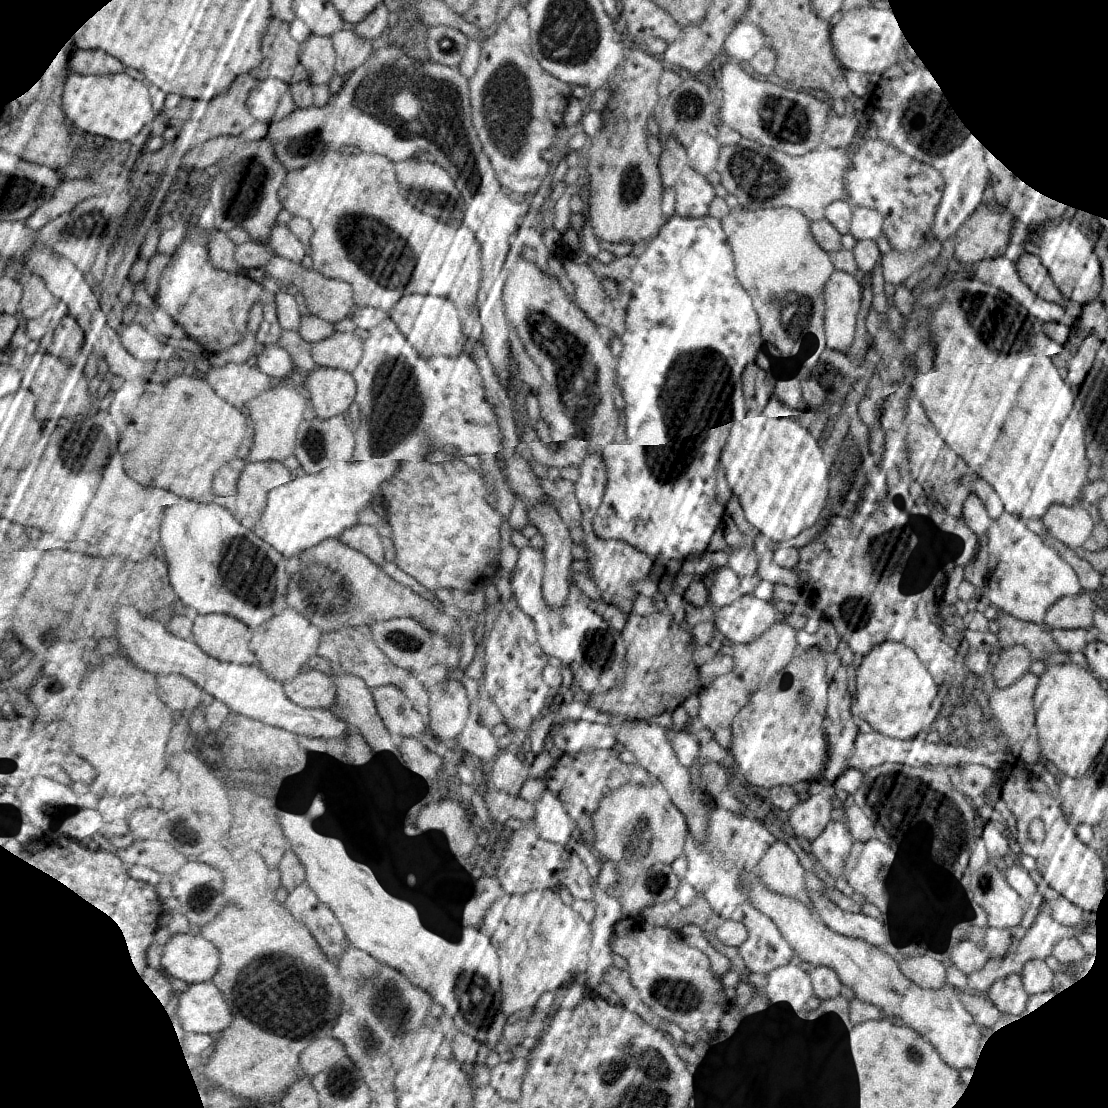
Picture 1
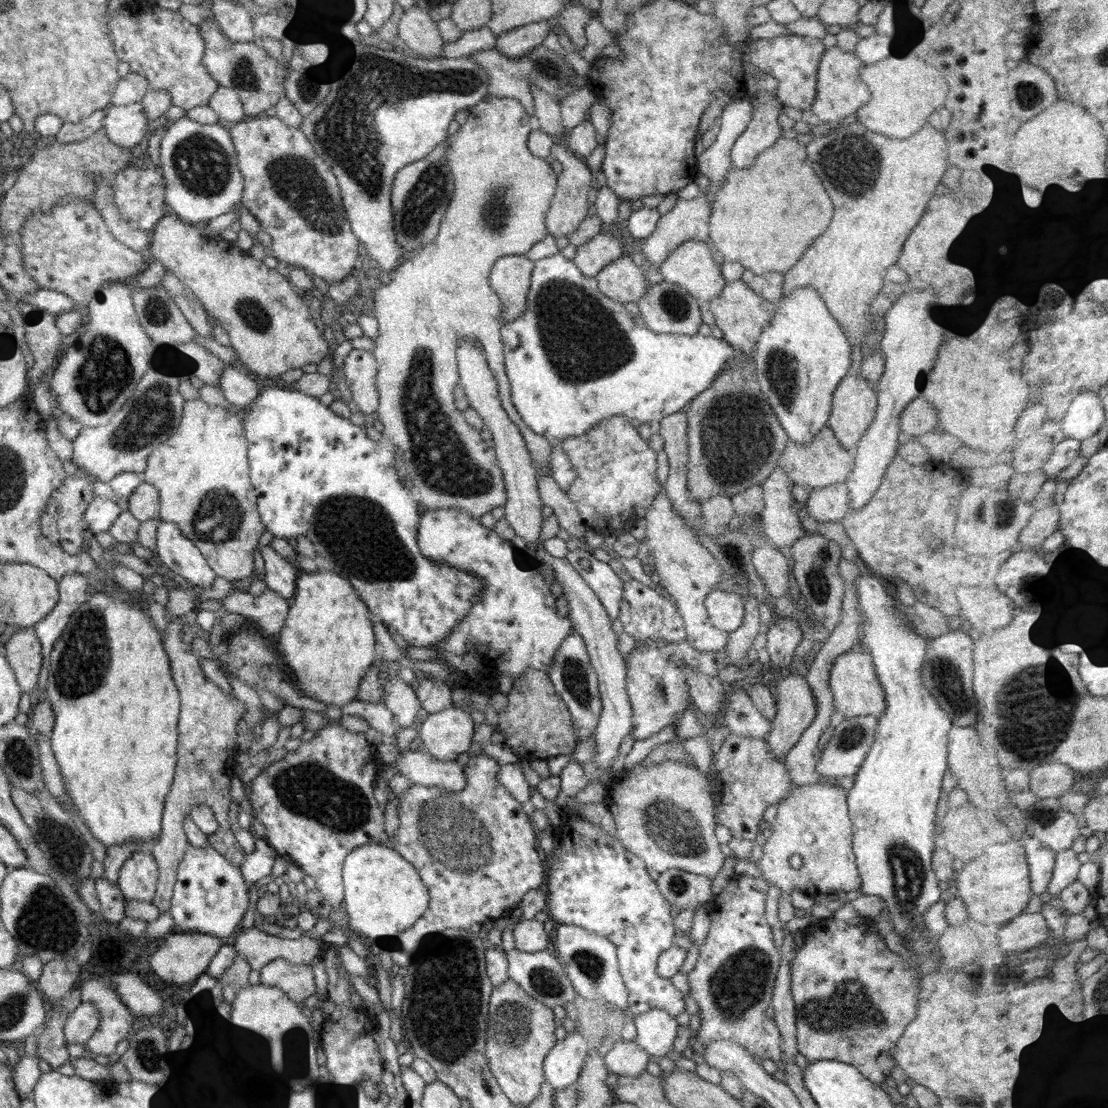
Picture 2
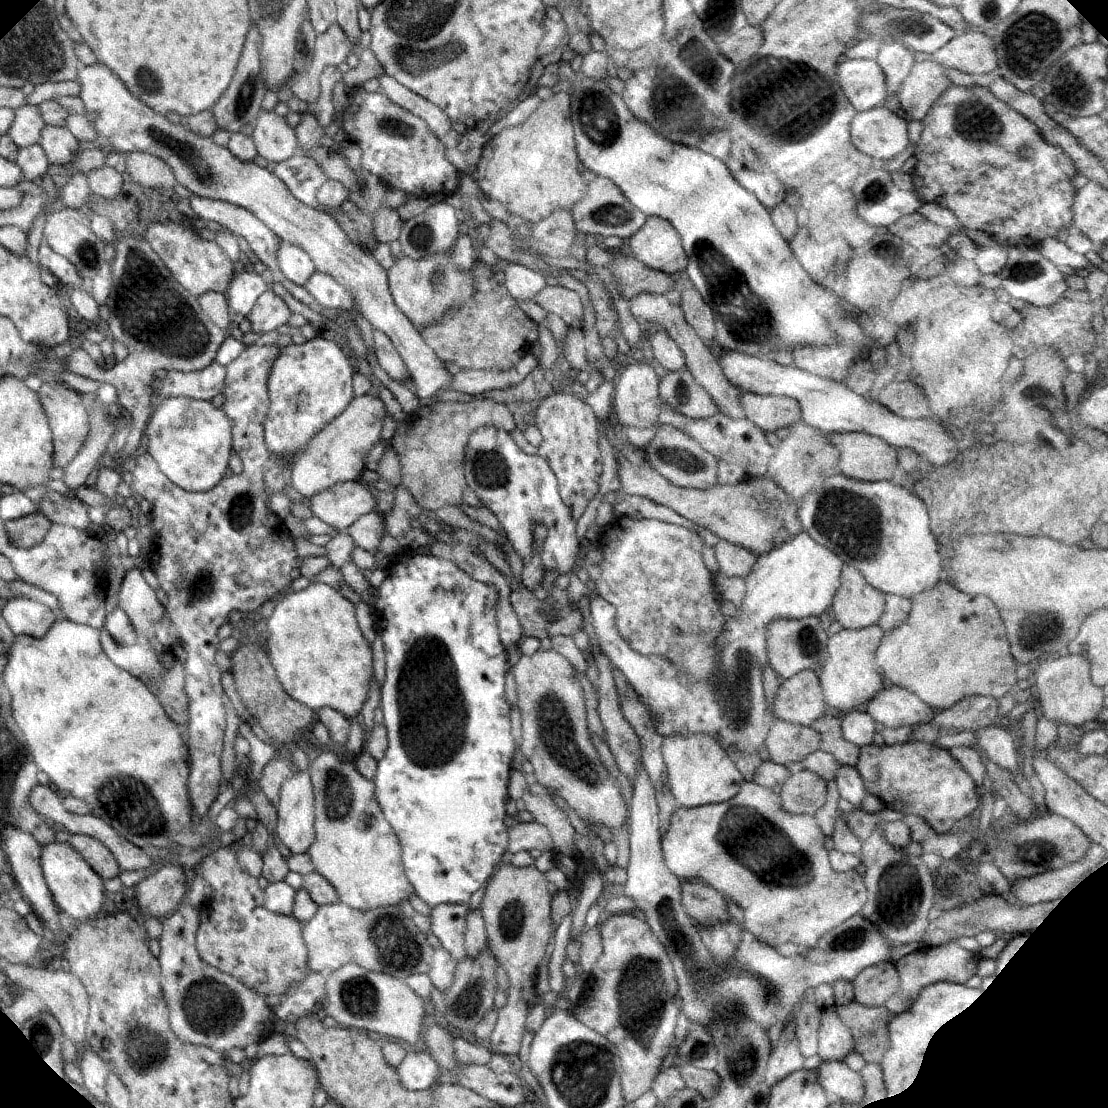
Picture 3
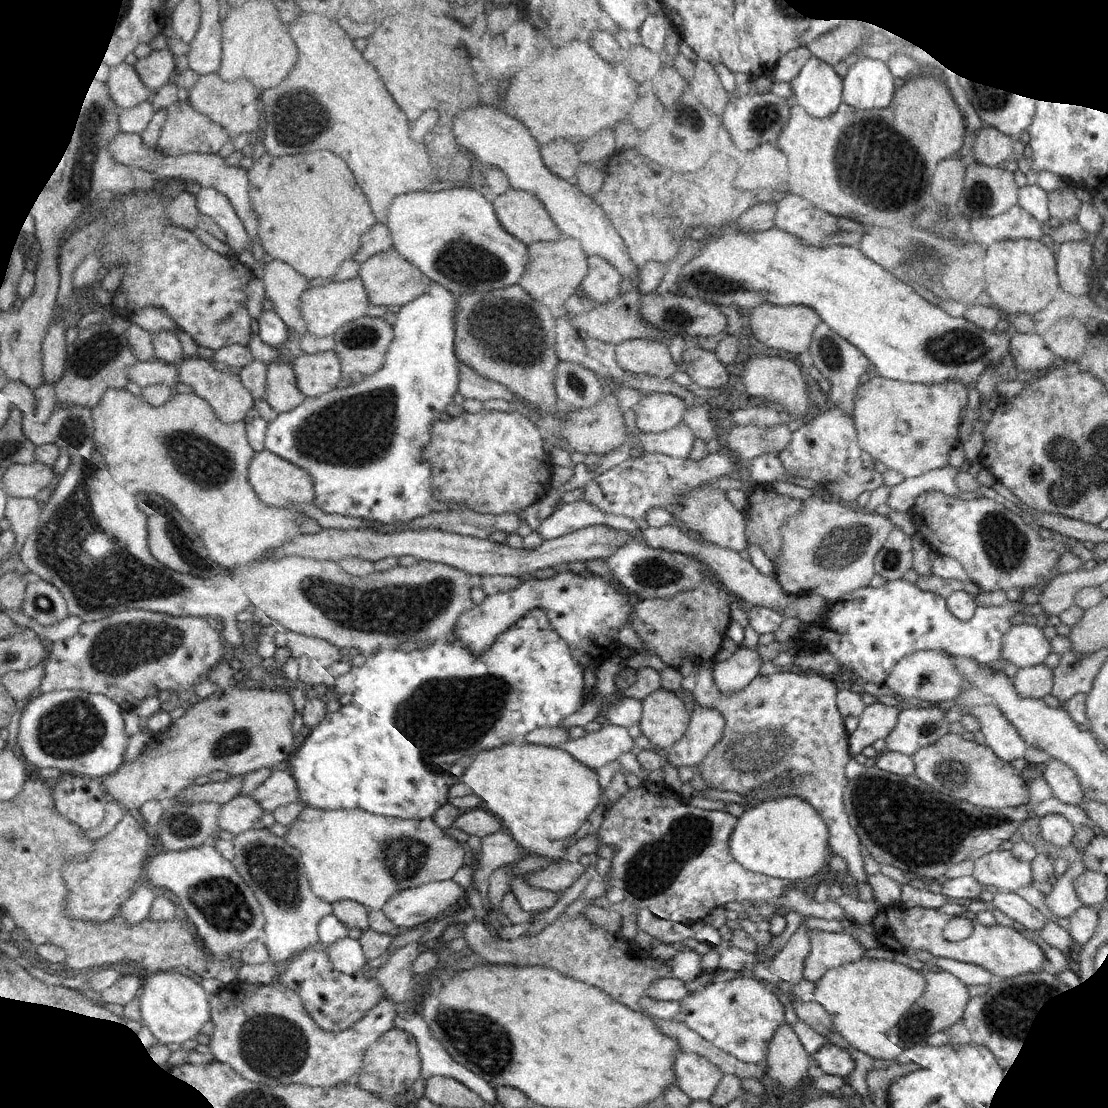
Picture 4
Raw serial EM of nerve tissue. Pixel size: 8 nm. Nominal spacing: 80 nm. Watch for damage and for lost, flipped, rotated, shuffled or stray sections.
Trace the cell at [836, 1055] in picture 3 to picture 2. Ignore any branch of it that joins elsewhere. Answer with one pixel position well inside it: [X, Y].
[417, 29]

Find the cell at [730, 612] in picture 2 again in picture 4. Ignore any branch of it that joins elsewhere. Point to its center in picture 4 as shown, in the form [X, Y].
[657, 411]

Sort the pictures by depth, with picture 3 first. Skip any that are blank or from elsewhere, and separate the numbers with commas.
3, 1, 4, 2

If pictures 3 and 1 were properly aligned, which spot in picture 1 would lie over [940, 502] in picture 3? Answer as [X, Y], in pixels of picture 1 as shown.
[151, 583]

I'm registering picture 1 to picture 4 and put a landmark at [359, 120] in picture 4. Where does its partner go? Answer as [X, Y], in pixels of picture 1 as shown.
[106, 511]

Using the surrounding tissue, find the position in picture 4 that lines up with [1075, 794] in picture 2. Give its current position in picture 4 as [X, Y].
[970, 164]

